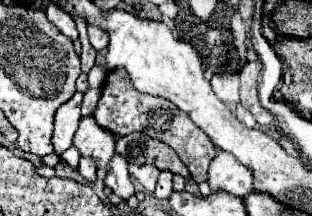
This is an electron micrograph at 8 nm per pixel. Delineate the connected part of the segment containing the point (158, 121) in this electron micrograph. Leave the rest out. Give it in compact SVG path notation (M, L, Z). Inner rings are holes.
M113 69L107 75L107 79L103 83L103 97L101 97L93 117L101 127L113 131L117 137L129 135L133 131L143 131L153 139L165 141L169 147L173 147L177 151L177 155L187 165L189 173L193 175L193 179L197 183L207 181L207 167L209 167L211 159L215 157L215 145L211 143L211 139L189 119L187 113L179 111L171 101L167 101L163 97L139 93L133 87L125 69Z

